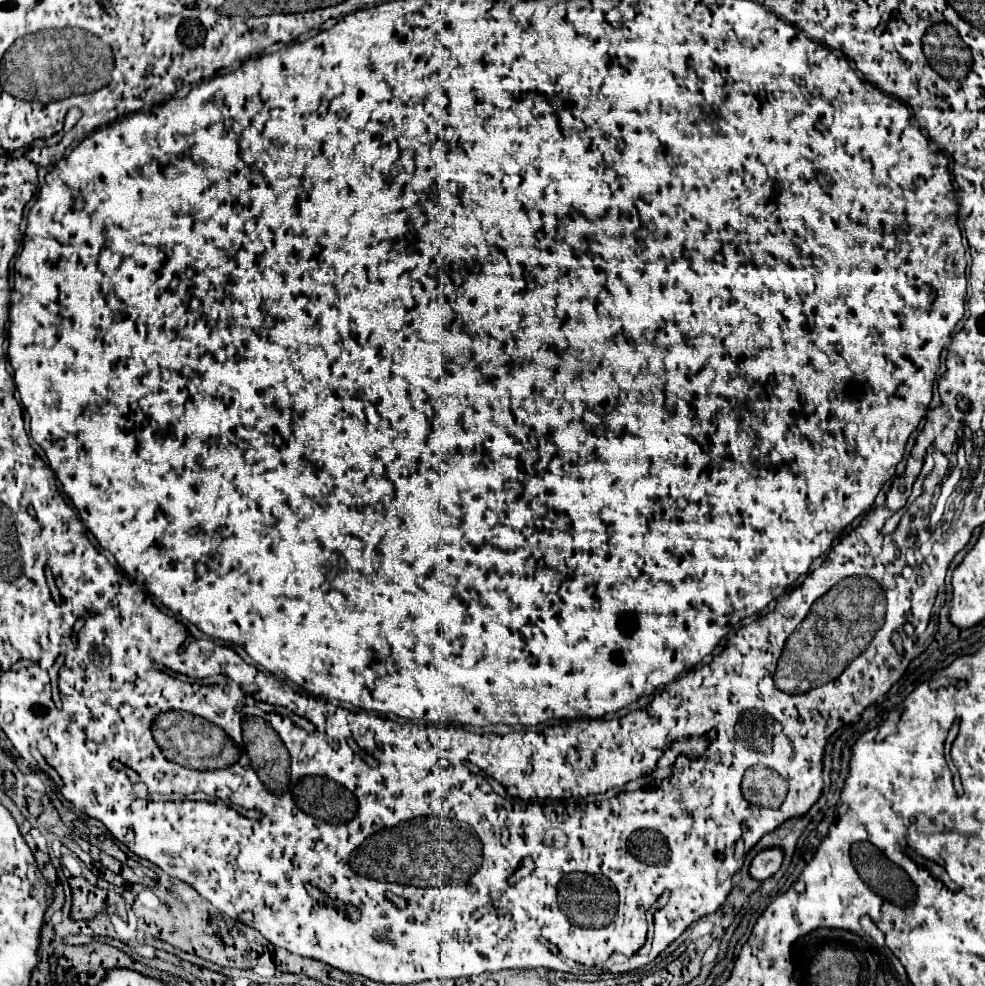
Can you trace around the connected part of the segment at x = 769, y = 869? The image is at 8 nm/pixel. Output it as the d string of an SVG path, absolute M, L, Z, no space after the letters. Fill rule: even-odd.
M780 845L764 849L754 857L754 861L750 865L750 875L758 881L764 881L780 869L782 861L784 861L784 849Z

